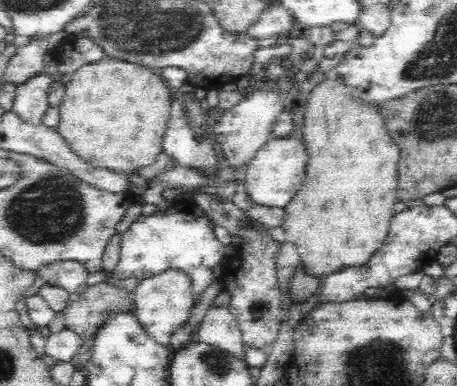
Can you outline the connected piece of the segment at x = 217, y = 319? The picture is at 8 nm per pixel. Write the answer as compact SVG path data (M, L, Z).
M212 307L196 329L197 341L218 348L244 363L246 367L246 342L239 324L229 308Z

